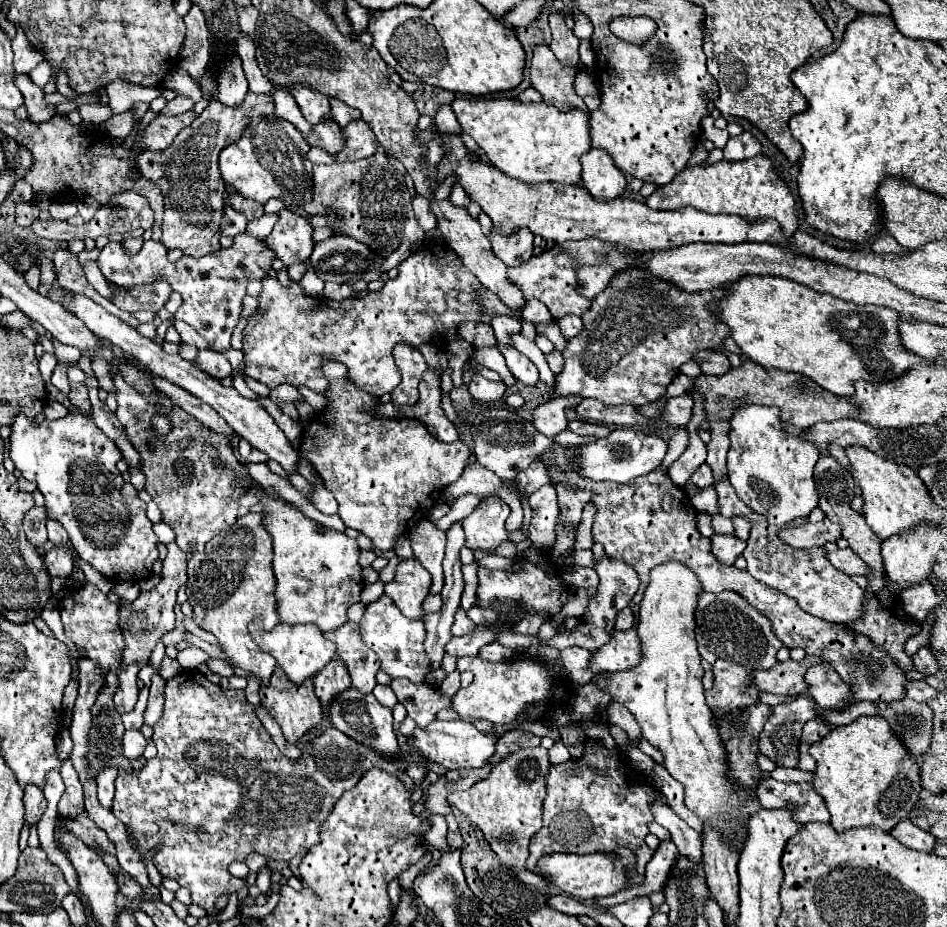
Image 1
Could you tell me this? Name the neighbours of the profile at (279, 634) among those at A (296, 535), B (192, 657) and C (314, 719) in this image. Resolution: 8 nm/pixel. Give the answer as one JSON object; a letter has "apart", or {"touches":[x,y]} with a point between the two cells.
{"A":{"touches":[303,623]},"B":"apart","C":{"touches":[289,679]}}

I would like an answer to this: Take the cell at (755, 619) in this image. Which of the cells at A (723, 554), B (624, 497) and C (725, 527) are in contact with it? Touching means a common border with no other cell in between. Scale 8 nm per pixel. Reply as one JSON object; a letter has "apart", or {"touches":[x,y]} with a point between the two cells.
{"A":"apart","B":{"touches":[749,606]},"C":"apart"}

